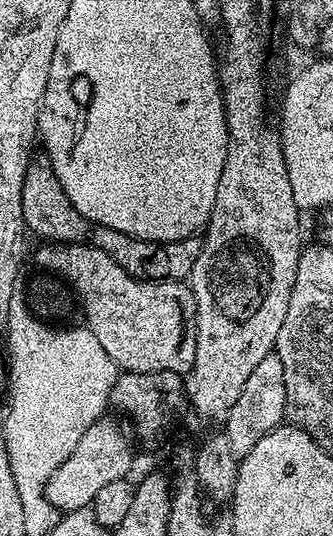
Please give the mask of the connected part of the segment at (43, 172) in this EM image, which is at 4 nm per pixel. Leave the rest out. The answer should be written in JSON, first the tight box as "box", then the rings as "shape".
{"box":[24,153,142,272],"shape":[[[45,153],[33,156],[28,165],[28,173],[24,177],[24,221],[27,232],[31,236],[39,235],[42,241],[52,243],[89,243],[90,246],[108,253],[121,267],[127,271],[137,272],[142,259],[138,256],[139,240],[131,235],[120,233],[111,227],[92,226],[90,220],[85,219],[72,205],[68,193],[64,193],[64,185],[56,177],[56,169],[52,169],[50,158]]]}

